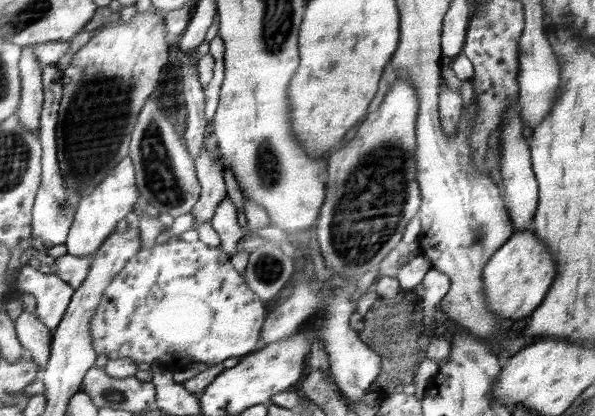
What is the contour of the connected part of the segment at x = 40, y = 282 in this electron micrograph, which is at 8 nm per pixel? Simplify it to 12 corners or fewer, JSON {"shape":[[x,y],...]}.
{"shape":[[26,264],[19,292],[39,300],[35,314],[55,331],[75,288],[56,273]]}

